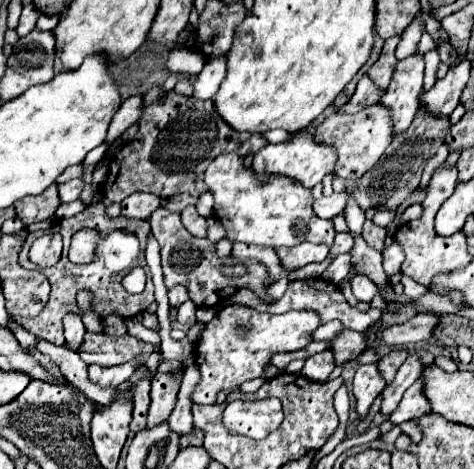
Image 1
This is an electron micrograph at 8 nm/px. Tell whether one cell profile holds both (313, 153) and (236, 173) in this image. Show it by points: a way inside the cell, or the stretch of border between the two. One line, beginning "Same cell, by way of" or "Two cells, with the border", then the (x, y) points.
Two cells, with the border (251, 169), (256, 175), (257, 183), (266, 183), (271, 177), (286, 177), (300, 182), (304, 188), (312, 189)

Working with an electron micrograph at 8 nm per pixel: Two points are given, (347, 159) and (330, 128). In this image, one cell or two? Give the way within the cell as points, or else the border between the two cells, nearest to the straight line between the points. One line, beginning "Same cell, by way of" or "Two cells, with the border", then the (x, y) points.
Same cell, by way of (343, 141)

